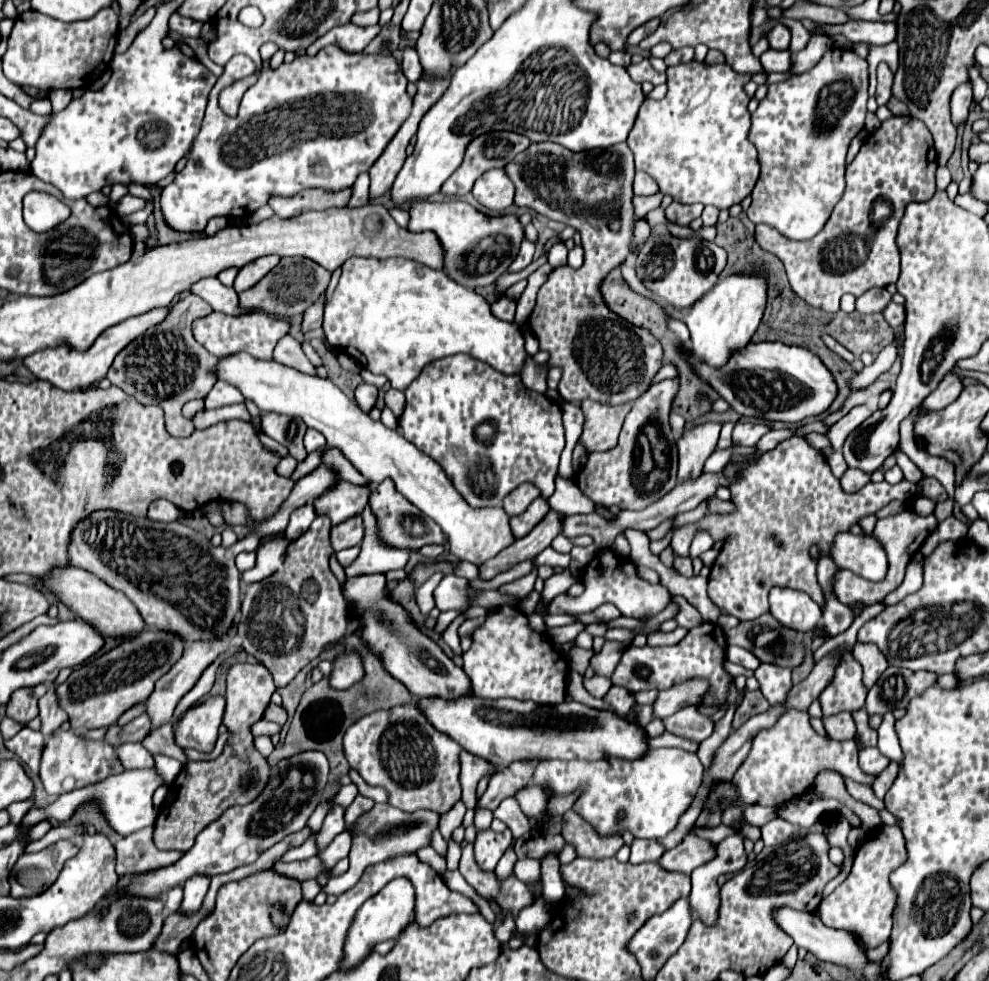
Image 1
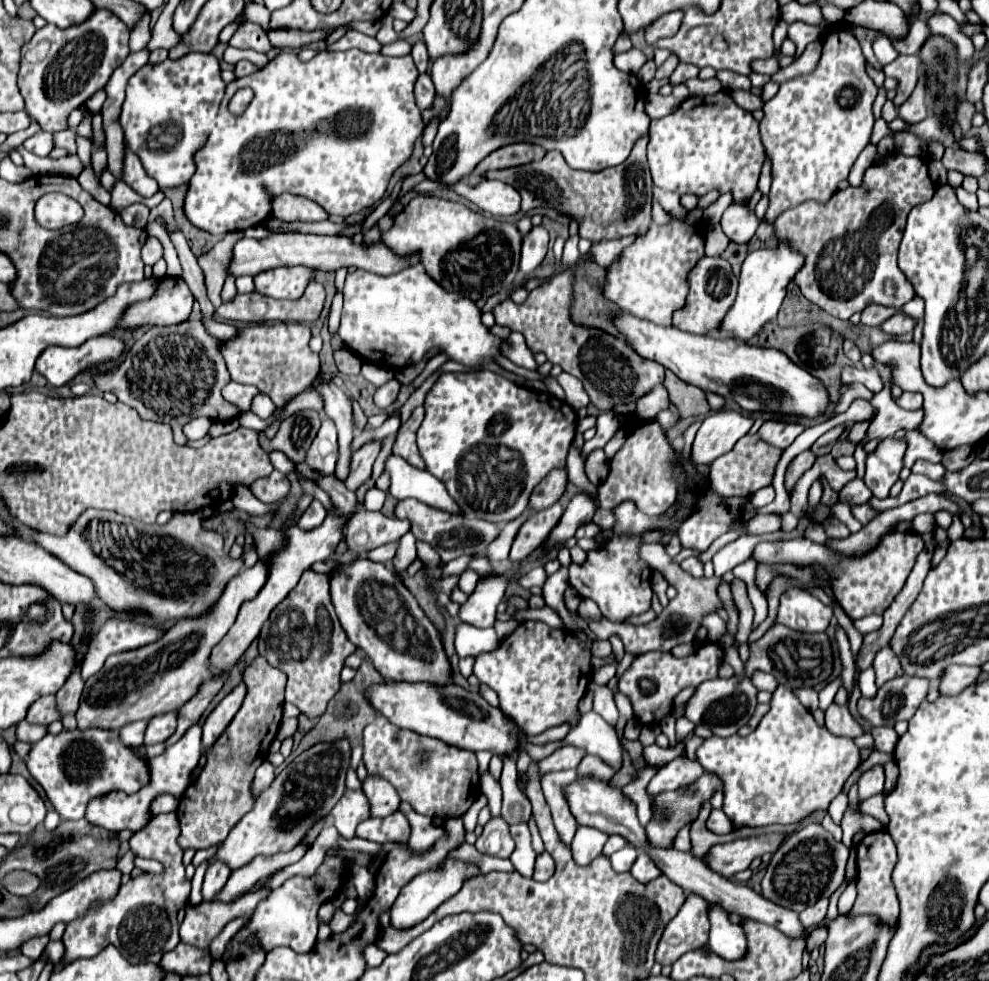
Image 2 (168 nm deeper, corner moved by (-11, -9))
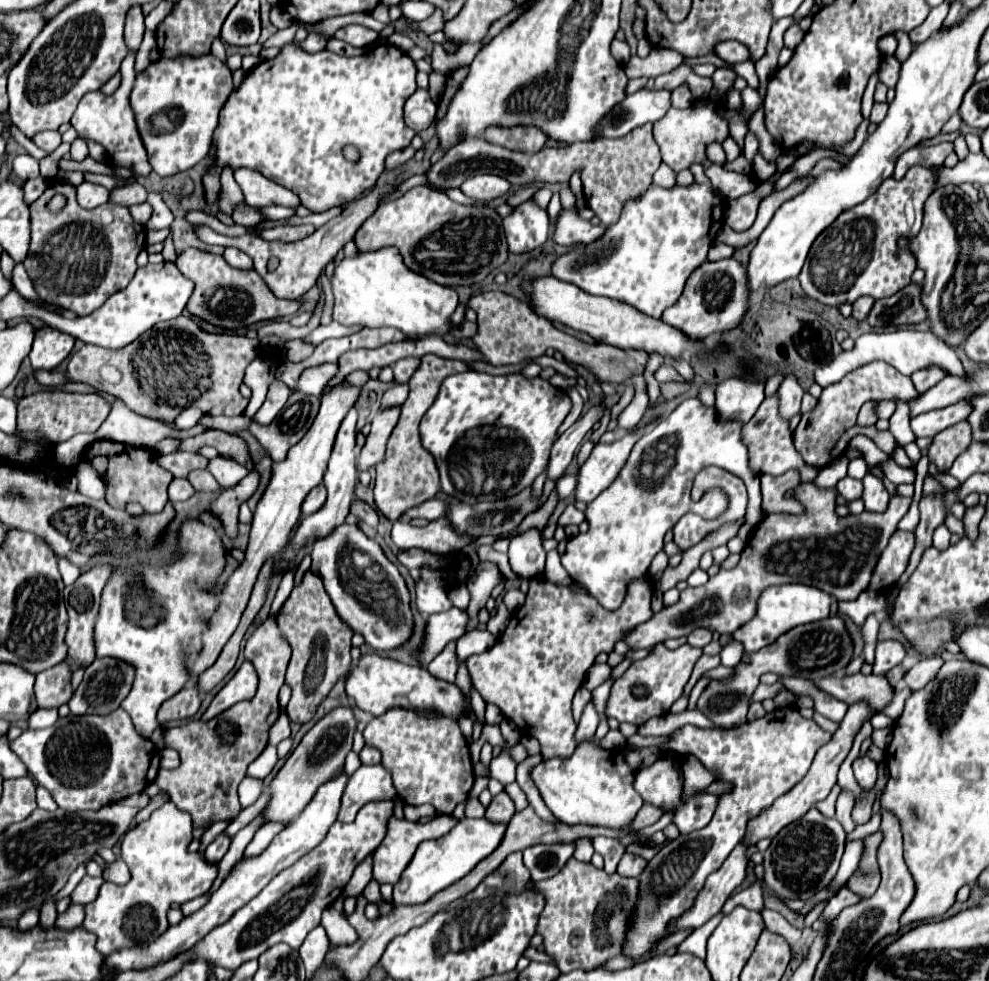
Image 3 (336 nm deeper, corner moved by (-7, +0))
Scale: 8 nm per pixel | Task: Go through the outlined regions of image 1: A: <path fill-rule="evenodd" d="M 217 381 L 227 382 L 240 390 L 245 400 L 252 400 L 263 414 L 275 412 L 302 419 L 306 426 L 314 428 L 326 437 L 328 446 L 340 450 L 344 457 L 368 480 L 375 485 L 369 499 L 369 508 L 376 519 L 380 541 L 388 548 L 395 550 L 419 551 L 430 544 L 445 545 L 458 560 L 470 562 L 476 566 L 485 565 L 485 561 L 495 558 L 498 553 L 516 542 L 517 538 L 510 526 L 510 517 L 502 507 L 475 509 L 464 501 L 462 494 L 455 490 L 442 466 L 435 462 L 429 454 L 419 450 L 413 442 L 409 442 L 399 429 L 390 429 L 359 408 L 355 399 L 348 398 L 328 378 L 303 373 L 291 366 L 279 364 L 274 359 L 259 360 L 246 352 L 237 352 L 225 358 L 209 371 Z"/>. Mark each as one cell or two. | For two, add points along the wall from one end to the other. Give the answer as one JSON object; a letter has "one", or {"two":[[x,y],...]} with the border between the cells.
{"A":{"two":[[375,485],[389,478],[403,497],[440,528],[445,544]]}}

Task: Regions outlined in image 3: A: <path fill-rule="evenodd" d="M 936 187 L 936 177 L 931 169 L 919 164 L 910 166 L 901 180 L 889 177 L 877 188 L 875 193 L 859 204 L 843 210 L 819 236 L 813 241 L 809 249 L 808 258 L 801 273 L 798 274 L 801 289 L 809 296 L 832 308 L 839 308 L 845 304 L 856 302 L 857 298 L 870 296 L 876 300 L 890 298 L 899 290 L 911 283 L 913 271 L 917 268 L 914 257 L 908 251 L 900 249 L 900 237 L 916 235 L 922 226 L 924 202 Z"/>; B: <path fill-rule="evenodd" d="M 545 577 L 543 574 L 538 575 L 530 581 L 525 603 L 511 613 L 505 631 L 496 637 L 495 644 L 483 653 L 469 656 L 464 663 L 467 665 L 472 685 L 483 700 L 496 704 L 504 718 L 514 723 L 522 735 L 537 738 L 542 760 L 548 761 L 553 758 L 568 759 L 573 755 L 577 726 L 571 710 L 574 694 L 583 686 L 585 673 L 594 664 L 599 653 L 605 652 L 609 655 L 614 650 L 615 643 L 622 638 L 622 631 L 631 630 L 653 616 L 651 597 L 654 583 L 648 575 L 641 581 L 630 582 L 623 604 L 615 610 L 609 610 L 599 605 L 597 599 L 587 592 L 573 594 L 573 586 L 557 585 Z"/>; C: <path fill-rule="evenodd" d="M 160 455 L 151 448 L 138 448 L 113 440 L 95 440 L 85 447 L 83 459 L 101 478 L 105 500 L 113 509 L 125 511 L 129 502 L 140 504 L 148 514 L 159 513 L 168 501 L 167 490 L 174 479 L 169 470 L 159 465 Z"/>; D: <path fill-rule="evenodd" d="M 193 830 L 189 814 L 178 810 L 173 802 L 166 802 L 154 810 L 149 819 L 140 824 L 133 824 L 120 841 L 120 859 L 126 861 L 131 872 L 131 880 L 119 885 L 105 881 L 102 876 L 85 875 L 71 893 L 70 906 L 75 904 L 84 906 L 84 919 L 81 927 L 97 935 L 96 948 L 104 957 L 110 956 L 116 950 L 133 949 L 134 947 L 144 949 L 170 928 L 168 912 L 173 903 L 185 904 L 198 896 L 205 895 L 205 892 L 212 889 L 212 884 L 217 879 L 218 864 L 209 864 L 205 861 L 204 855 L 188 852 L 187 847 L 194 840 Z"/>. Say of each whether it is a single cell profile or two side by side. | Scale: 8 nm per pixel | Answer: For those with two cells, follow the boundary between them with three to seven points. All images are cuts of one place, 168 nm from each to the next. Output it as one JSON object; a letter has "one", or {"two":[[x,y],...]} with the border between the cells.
{"A":"one","B":"one","C":"one","D":{"two":[[105,882],[98,888],[96,896],[83,905]]}}

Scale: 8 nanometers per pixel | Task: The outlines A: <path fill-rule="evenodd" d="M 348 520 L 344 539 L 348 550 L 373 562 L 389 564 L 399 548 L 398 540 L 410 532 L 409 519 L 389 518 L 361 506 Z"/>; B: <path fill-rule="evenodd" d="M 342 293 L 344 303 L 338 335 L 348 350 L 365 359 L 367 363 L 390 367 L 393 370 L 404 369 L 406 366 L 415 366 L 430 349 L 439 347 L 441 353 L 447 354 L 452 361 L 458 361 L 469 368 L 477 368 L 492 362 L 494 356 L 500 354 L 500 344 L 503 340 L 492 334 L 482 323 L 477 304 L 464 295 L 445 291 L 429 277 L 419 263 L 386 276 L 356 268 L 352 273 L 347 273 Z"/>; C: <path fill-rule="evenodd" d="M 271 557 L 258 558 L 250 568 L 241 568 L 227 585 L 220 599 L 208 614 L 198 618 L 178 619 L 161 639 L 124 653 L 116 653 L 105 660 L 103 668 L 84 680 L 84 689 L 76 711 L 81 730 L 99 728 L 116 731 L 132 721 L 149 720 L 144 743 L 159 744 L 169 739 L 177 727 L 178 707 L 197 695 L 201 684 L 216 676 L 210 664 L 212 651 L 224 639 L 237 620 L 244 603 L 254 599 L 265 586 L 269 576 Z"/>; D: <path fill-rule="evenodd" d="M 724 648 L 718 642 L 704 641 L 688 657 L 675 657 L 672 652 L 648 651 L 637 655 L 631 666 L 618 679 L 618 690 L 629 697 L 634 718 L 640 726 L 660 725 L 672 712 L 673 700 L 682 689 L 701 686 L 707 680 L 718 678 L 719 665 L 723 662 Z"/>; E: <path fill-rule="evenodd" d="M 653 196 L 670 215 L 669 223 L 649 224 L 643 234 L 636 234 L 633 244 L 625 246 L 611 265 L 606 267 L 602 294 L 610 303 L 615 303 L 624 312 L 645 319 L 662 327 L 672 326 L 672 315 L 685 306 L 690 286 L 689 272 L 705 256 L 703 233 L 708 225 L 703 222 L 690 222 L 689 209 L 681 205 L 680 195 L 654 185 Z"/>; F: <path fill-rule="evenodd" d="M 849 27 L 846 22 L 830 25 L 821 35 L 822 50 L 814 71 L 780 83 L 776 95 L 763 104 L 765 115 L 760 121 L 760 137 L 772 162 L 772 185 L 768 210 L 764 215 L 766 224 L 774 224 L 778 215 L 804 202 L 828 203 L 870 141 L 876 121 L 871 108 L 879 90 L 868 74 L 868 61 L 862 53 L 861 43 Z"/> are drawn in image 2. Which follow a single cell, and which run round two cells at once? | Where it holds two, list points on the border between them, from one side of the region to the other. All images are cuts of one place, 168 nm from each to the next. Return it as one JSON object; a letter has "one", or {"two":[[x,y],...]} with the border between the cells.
{"A":{"two":[[397,541],[381,544],[374,548],[366,557]]},"B":"one","C":{"two":[[176,710],[157,714],[149,720]]},"D":"one","E":"one","F":"one"}

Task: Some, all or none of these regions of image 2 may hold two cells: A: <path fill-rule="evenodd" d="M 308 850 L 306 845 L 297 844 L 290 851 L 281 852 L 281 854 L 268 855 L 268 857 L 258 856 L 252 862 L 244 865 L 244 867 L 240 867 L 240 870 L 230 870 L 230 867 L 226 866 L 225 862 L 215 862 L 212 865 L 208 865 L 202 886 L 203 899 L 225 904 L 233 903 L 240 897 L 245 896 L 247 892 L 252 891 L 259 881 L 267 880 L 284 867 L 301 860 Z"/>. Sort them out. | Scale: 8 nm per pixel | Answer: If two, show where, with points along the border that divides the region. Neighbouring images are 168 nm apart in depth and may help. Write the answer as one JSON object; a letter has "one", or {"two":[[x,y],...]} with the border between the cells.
{"A":{"two":[[232,870],[220,890],[211,900]]}}

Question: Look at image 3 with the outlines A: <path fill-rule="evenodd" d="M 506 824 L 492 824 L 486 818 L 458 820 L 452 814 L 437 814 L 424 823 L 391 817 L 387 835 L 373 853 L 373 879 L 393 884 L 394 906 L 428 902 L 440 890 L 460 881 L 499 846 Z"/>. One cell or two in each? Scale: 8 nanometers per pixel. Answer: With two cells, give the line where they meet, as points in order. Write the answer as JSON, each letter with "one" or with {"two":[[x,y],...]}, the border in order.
{"A":{"two":[[458,820],[441,837],[425,839],[416,848],[411,860],[393,885]]}}

